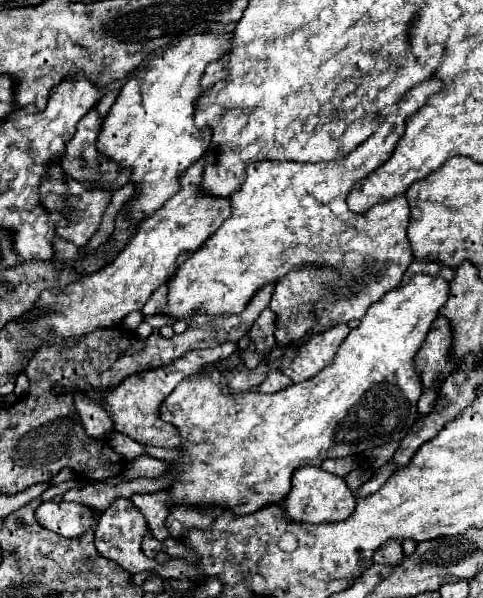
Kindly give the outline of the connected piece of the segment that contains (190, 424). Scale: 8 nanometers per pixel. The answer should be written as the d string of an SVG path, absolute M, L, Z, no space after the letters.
M414 274L406 286L394 288L384 294L380 302L368 308L360 326L350 330L348 338L336 352L336 360L324 368L324 372L318 372L304 384L290 384L274 394L224 394L210 378L210 368L184 378L160 408L162 418L172 422L184 440L180 446L184 458L174 462L174 470L180 470L182 476L168 488L172 504L222 504L224 508L234 510L234 514L256 512L266 504L280 502L290 492L290 478L296 468L320 466L322 452L324 460L328 460L360 454L372 446L402 442L418 418L416 404L422 394L414 356L426 340L426 334L448 296L448 280L440 276Z

